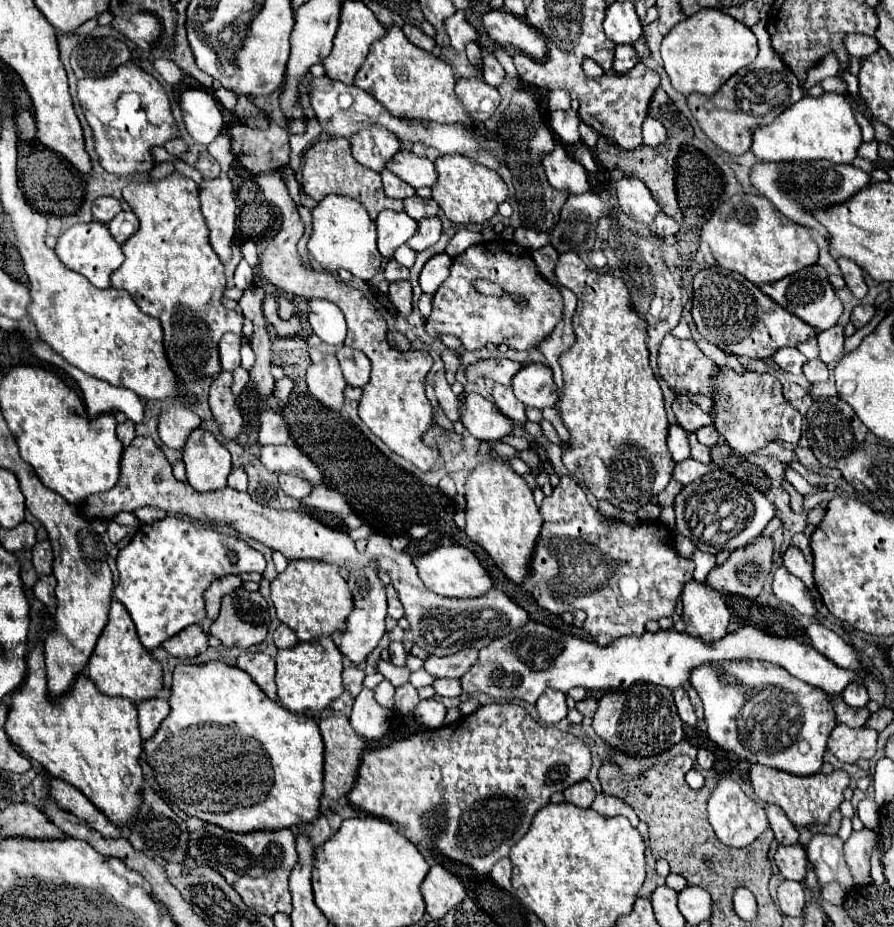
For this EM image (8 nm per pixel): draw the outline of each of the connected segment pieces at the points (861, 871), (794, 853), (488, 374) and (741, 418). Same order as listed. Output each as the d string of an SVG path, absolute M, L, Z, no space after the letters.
M872 829L852 831L850 839L844 843L846 865L852 873L854 885L868 885L870 879L870 855L874 851L876 833Z
M778 845L774 863L786 879L802 881L806 875L806 851L802 845Z
M480 359L478 363L470 365L465 371L468 382L476 382L482 379L492 379L500 385L510 385L512 377L518 373L520 363L510 359Z
M722 369L722 373L724 377L720 377L720 393L716 393L714 397L714 427L734 451L746 455L766 447L770 441L786 441L792 445L800 441L802 415L798 413L798 409L786 403L786 399L782 397L782 383L774 375L738 375L732 369Z

